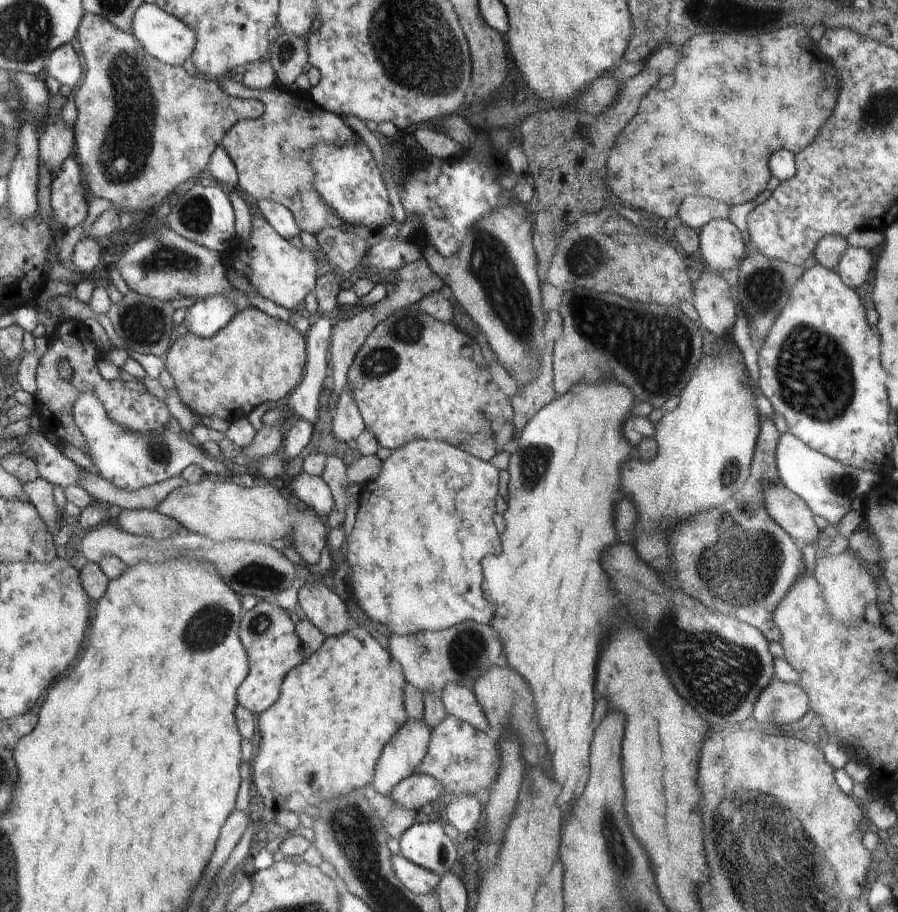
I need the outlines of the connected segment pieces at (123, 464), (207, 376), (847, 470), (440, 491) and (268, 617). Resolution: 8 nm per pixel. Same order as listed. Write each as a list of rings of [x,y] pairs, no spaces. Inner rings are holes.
[[[94,392],[81,394],[73,406],[73,417],[86,440],[87,456],[92,459],[92,464],[98,468],[104,479],[122,490],[136,491],[171,479],[172,476],[181,474],[190,464],[202,466],[206,473],[213,472],[220,476],[221,480],[235,479],[230,466],[226,466],[222,459],[214,459],[195,441],[182,438],[170,428],[154,434],[140,434],[118,426],[118,423],[109,417],[109,412]]]
[[[250,306],[249,308],[238,311],[236,316],[233,316],[232,320],[230,320],[222,330],[219,330],[210,338],[200,338],[200,336],[196,336],[196,334],[192,334],[192,332],[187,332],[184,336],[180,335],[175,338],[171,343],[168,352],[164,356],[164,360],[166,370],[168,370],[170,376],[172,376],[174,386],[176,386],[176,390],[178,391],[182,402],[184,402],[188,408],[200,416],[215,416],[216,418],[224,420],[224,422],[226,421],[232,424],[238,419],[246,417],[249,412],[252,412],[254,408],[261,404],[266,402],[275,404],[283,403],[286,396],[289,395],[302,380],[307,363],[306,342],[304,335],[300,334],[300,332],[298,332],[294,326],[290,325],[288,321],[272,317],[260,309]]]
[[[784,432],[780,436],[775,457],[779,480],[806,502],[815,517],[820,516],[830,524],[838,524],[848,514],[850,504],[857,496],[866,495],[877,487],[882,488],[879,485],[880,478],[874,471],[836,462],[834,458],[810,448],[790,432]]]
[[[412,440],[406,446],[391,451],[391,456],[382,461],[382,472],[378,478],[373,480],[373,484],[366,488],[359,501],[359,508],[356,514],[356,521],[352,532],[348,534],[348,544],[344,546],[345,560],[350,568],[350,584],[352,594],[356,598],[358,606],[362,608],[362,612],[368,618],[372,618],[375,622],[384,624],[390,629],[391,634],[400,634],[402,636],[411,635],[422,631],[441,631],[451,626],[457,625],[462,620],[474,620],[480,624],[489,624],[494,616],[494,602],[488,602],[482,590],[482,568],[480,568],[480,560],[486,554],[500,554],[500,538],[498,532],[494,528],[492,516],[494,516],[494,504],[496,495],[498,494],[499,470],[491,465],[489,461],[483,461],[468,454],[465,450],[460,450],[455,446],[450,446],[446,442],[440,440]]]
[[[260,600],[254,608],[242,613],[238,636],[248,658],[248,674],[237,690],[238,705],[250,712],[261,713],[278,700],[284,677],[290,670],[300,666],[309,652],[297,635],[288,613],[271,600]]]

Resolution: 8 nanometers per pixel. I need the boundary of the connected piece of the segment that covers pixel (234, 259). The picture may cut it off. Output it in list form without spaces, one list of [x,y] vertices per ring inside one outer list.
[[[252,215],[252,230],[250,238],[243,240],[235,236],[228,248],[223,252],[228,267],[240,272],[248,279],[250,286],[264,296],[266,300],[280,304],[284,309],[292,311],[301,308],[306,296],[316,288],[318,280],[319,258],[315,252],[294,247],[284,237],[280,236],[264,218]]]

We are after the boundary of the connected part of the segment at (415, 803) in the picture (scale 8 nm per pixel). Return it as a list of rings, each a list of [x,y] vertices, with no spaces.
[[[416,772],[410,778],[401,780],[387,796],[392,800],[392,807],[418,813],[420,810],[426,811],[434,802],[438,802],[442,790],[444,788],[438,780]]]

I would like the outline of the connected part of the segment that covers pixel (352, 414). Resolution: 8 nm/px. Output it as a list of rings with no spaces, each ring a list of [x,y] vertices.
[[[348,383],[340,392],[332,415],[333,436],[339,443],[356,441],[358,436],[366,431],[364,420],[352,398],[352,390],[348,388]]]

